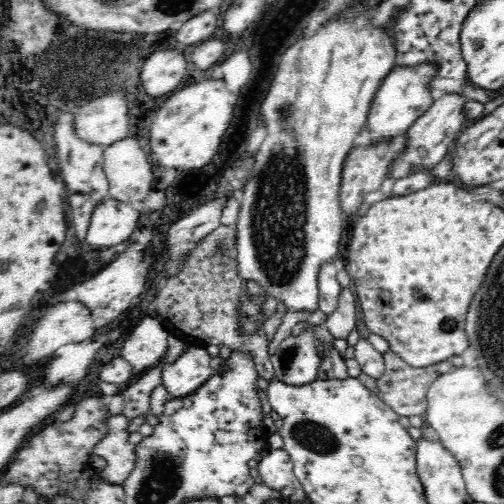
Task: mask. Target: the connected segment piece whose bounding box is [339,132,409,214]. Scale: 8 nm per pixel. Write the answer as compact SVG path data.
M396 134L392 138L384 138L380 142L372 142L368 146L353 146L346 161L343 164L342 182L339 192L339 199L342 209L347 214L356 211L356 208L362 204L362 198L371 192L378 191L383 182L389 178L394 162L399 160L408 149L409 134Z

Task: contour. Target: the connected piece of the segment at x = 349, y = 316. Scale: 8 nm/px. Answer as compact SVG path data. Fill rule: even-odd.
M349 287L343 288L338 295L336 308L327 314L325 329L335 338L346 340L356 328L356 295Z

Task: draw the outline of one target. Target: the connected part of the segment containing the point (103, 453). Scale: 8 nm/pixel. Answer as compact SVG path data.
M120 414L109 419L107 427L108 434L96 443L92 448L92 456L104 458L108 464L99 473L99 477L110 486L123 484L124 480L134 468L133 444L128 443L128 436L125 428L130 424L124 415Z

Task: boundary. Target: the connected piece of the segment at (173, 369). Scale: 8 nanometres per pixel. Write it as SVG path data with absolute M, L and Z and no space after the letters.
M188 346L186 350L176 357L175 361L168 366L164 366L162 372L162 384L167 388L169 397L184 396L194 392L202 386L216 371L210 366L212 355L208 353L204 346Z

